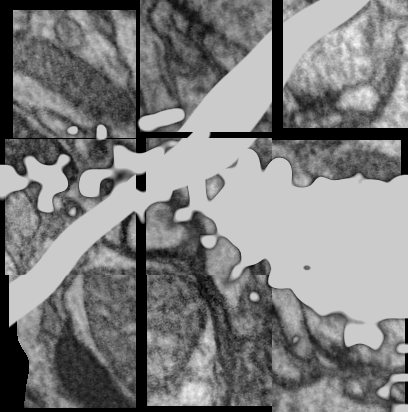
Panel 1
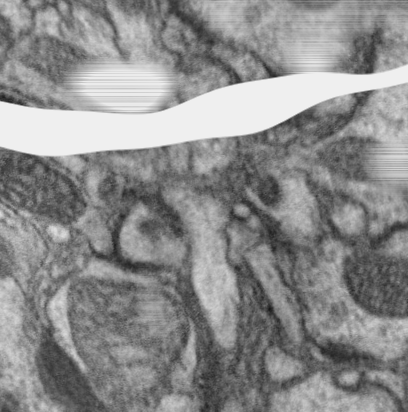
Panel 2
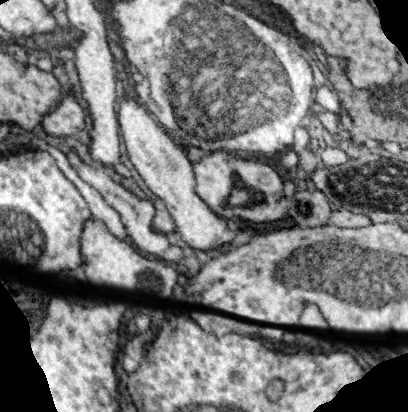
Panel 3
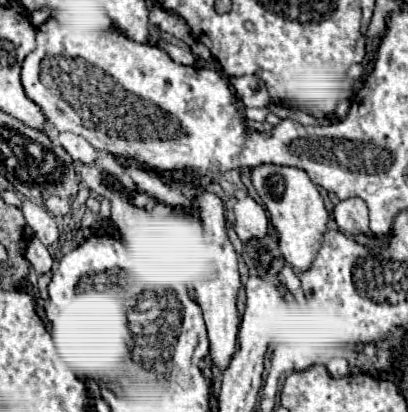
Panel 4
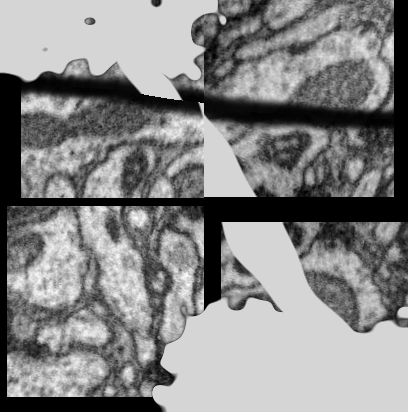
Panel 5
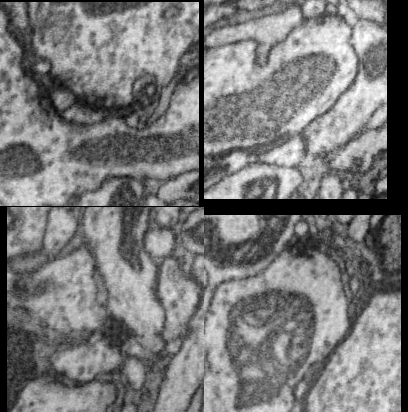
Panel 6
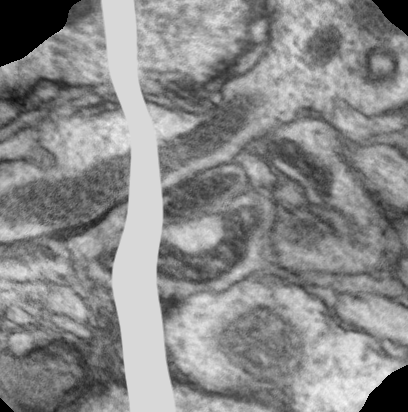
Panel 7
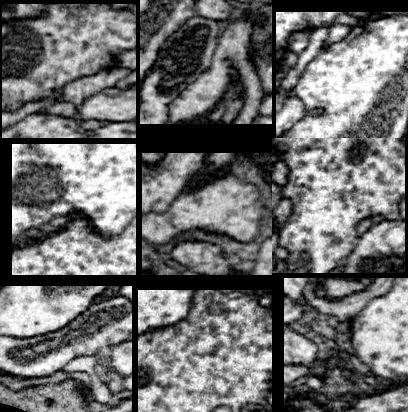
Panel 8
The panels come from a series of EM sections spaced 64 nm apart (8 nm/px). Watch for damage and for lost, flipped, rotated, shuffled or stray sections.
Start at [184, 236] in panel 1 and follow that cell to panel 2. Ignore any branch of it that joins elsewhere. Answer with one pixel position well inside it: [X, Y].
[145, 239]

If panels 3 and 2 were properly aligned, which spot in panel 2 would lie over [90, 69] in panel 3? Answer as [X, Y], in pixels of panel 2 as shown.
[243, 407]

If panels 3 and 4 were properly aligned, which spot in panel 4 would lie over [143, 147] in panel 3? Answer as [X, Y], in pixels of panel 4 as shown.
[225, 297]

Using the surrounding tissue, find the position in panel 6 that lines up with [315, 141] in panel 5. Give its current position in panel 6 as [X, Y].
[288, 177]

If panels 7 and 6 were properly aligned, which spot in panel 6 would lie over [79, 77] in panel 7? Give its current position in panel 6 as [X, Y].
[186, 37]

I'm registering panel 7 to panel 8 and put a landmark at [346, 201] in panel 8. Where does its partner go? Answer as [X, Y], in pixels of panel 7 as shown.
[300, 83]

